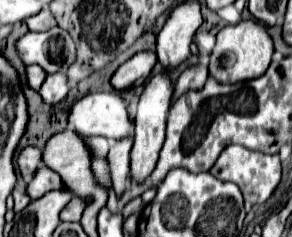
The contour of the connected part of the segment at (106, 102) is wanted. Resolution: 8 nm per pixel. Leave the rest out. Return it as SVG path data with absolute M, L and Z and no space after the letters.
M118 92L88 94L68 110L68 126L80 136L104 136L110 142L126 138L132 122L126 114L126 102Z

